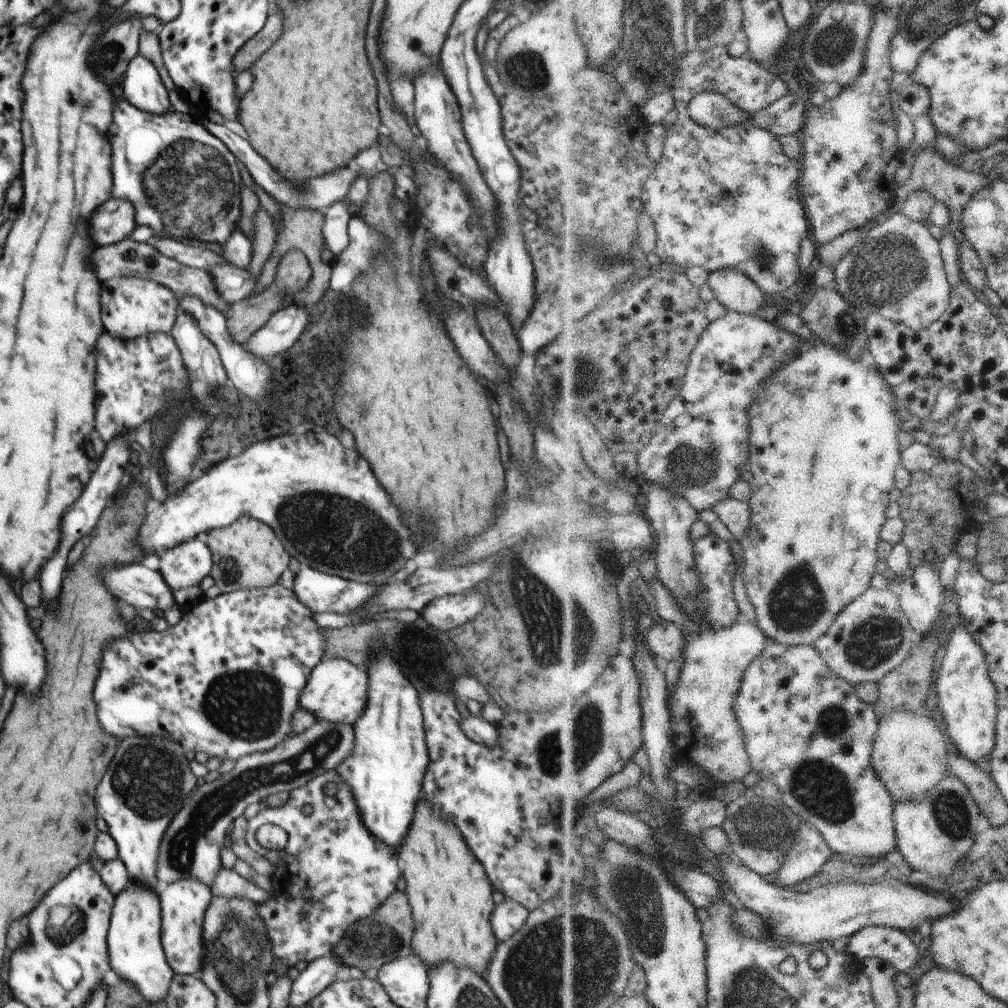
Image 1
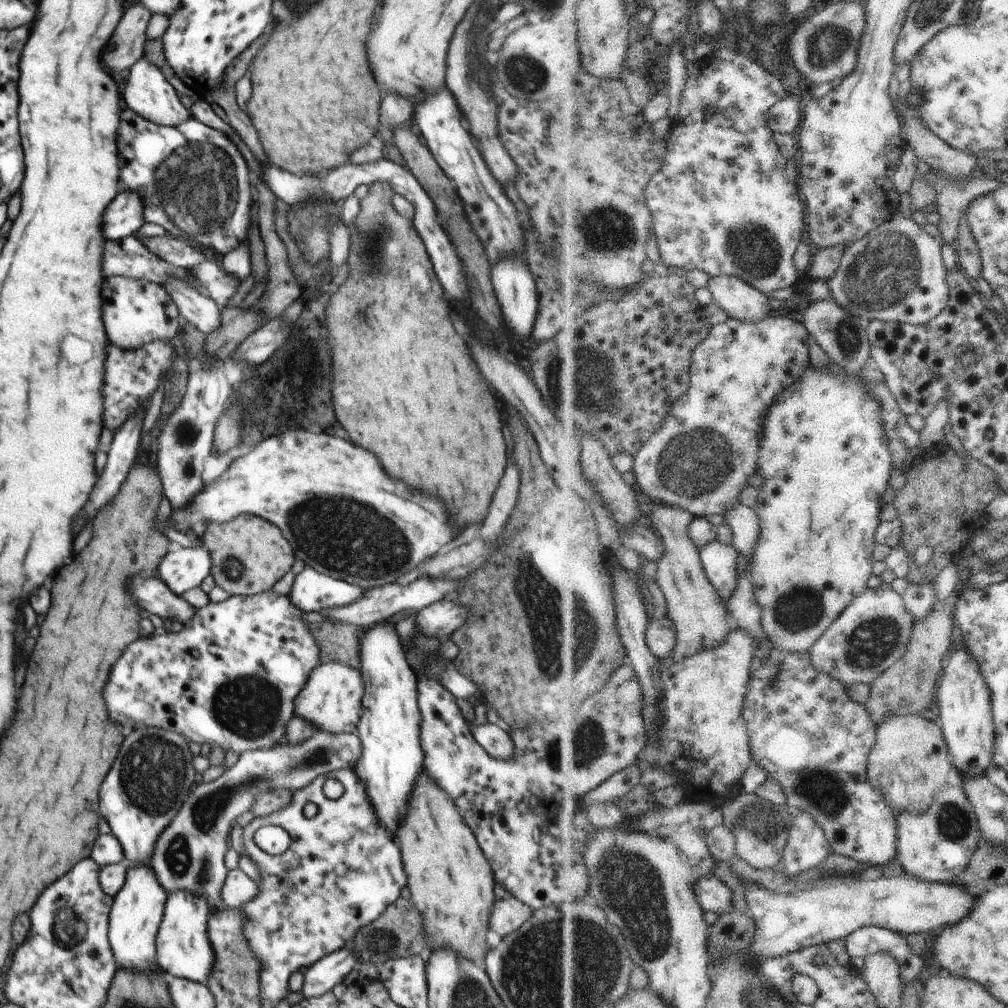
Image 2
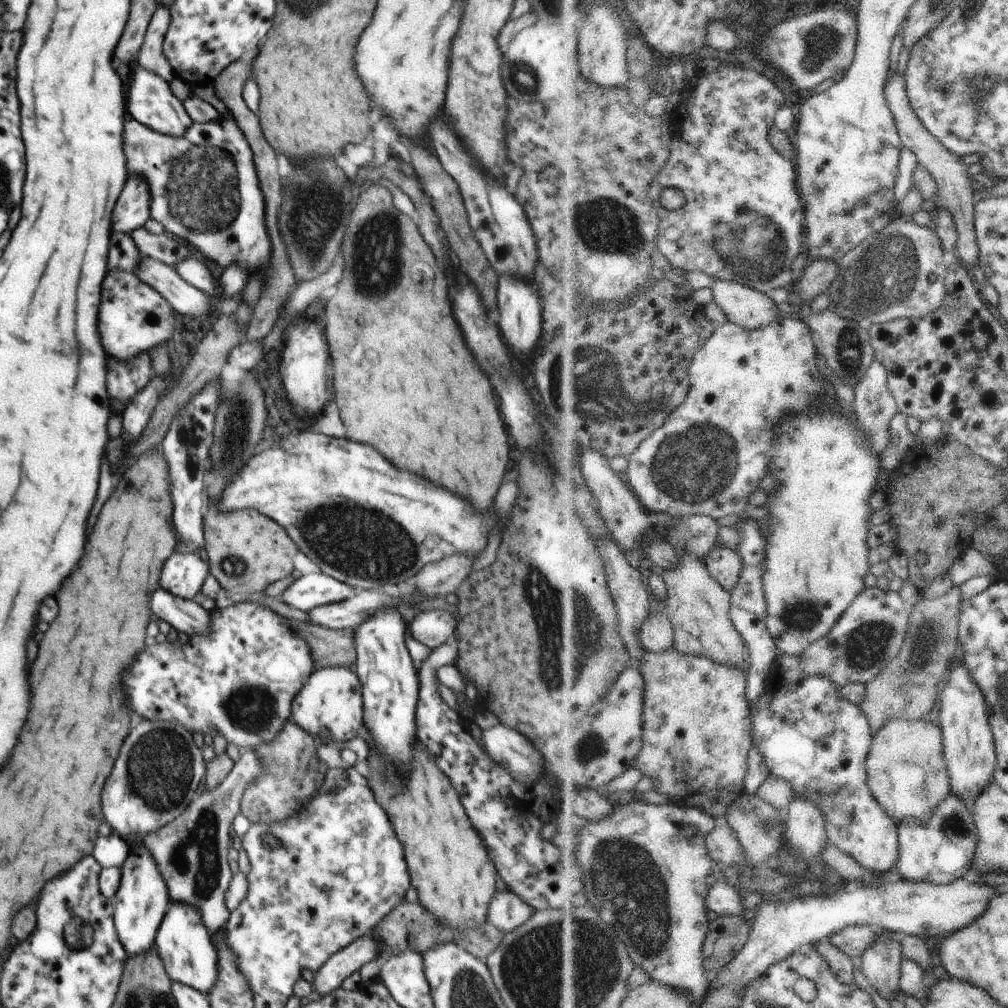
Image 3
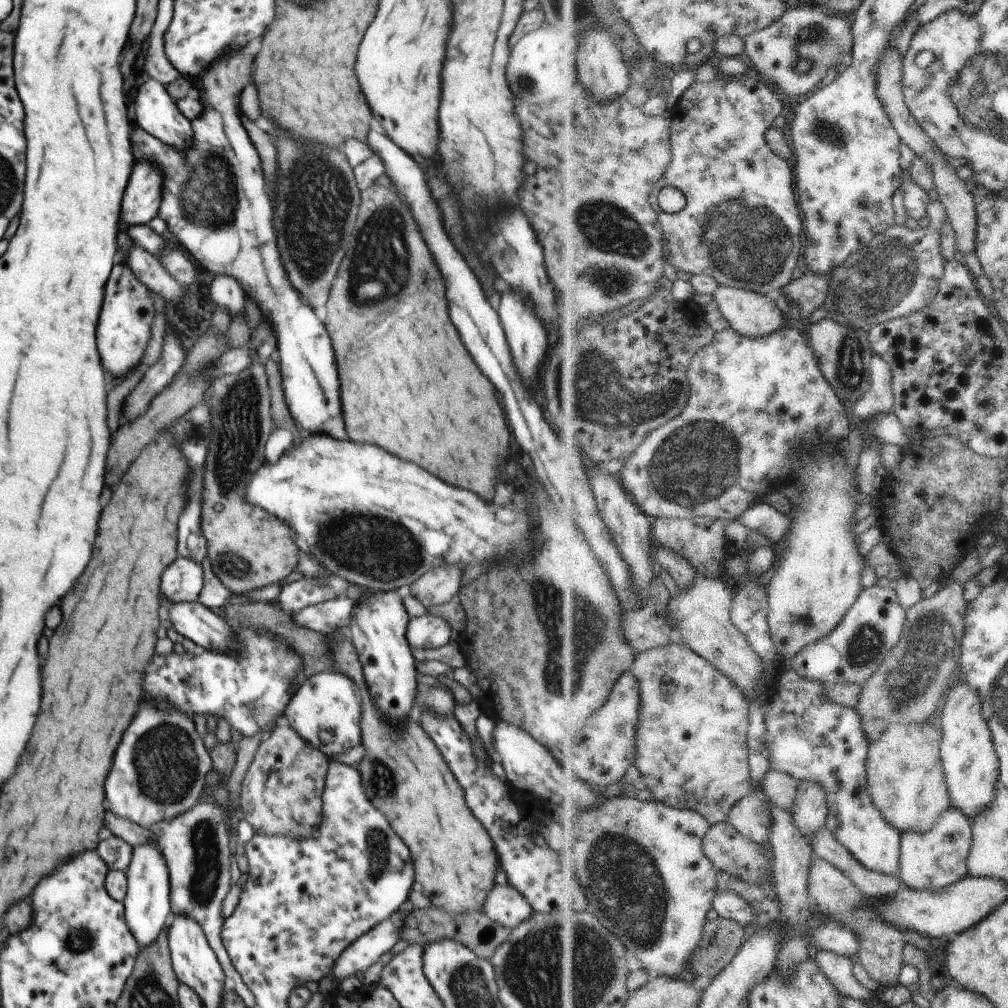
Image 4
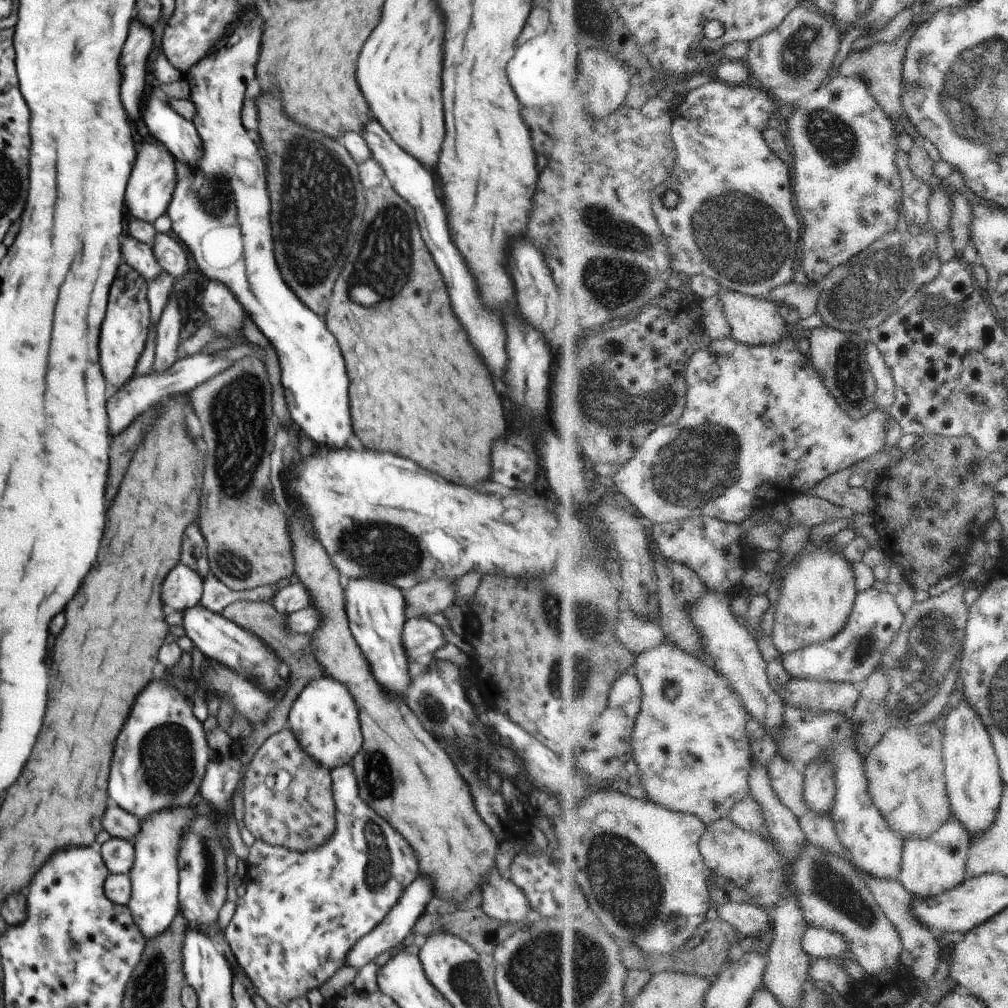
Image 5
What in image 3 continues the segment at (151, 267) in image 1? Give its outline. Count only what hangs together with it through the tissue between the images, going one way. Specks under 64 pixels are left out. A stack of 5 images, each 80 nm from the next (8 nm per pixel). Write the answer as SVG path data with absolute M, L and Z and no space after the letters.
M114 232L110 238L110 270L126 271L134 273L142 254L128 233Z

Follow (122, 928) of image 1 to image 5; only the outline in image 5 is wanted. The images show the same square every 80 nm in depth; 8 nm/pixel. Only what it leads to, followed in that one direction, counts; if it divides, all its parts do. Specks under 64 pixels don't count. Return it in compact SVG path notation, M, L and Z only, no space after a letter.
M194 805L182 808L165 808L149 814L140 821L140 830L134 843L135 859L128 874L131 880L131 897L127 907L146 940L165 931L178 914L178 853L181 847L181 838L187 832L191 822L190 818L194 816L193 808Z

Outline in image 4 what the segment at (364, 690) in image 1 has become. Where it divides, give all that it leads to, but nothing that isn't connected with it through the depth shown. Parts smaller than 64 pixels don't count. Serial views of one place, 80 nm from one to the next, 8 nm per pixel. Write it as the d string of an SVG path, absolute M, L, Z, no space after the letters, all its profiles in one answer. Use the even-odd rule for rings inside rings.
M326 670L300 682L300 686L289 700L284 712L290 726L314 748L326 750L329 760L339 757L338 752L360 744L360 700L350 677L332 674ZM326 710L326 712L324 712ZM332 710L332 712L330 712ZM338 750L338 752L336 752Z

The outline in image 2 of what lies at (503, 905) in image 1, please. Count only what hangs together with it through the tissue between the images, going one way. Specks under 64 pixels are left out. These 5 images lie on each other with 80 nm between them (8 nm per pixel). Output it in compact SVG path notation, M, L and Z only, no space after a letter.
M514 896L495 900L489 918L489 928L504 938L521 928L533 914L530 906L526 906Z

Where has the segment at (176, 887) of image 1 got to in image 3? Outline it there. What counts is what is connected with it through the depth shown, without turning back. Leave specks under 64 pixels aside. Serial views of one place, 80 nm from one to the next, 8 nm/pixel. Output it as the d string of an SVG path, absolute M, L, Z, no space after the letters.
M172 901L156 934L155 947L166 974L173 981L192 986L206 995L212 990L218 974L217 950L198 908Z

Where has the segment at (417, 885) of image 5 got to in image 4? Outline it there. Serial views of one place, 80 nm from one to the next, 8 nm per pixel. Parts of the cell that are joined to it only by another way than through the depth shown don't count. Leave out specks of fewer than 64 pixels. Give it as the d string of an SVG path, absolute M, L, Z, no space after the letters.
M409 903L350 944L336 959L330 975L342 982L345 977L368 970L382 954L401 941L400 930L405 924L408 910L412 910Z

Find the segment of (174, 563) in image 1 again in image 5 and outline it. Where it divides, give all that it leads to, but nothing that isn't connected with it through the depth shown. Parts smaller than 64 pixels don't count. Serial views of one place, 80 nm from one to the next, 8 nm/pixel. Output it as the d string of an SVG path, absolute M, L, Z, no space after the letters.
M178 564L162 586L162 604L183 612L199 604L203 595L201 576L195 570Z

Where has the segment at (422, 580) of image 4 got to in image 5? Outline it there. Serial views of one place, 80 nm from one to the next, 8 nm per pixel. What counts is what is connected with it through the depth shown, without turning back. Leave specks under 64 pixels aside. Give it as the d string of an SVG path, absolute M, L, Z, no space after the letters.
M448 579L430 580L415 584L405 595L409 617L424 617L428 614L442 614L455 600L453 582Z

